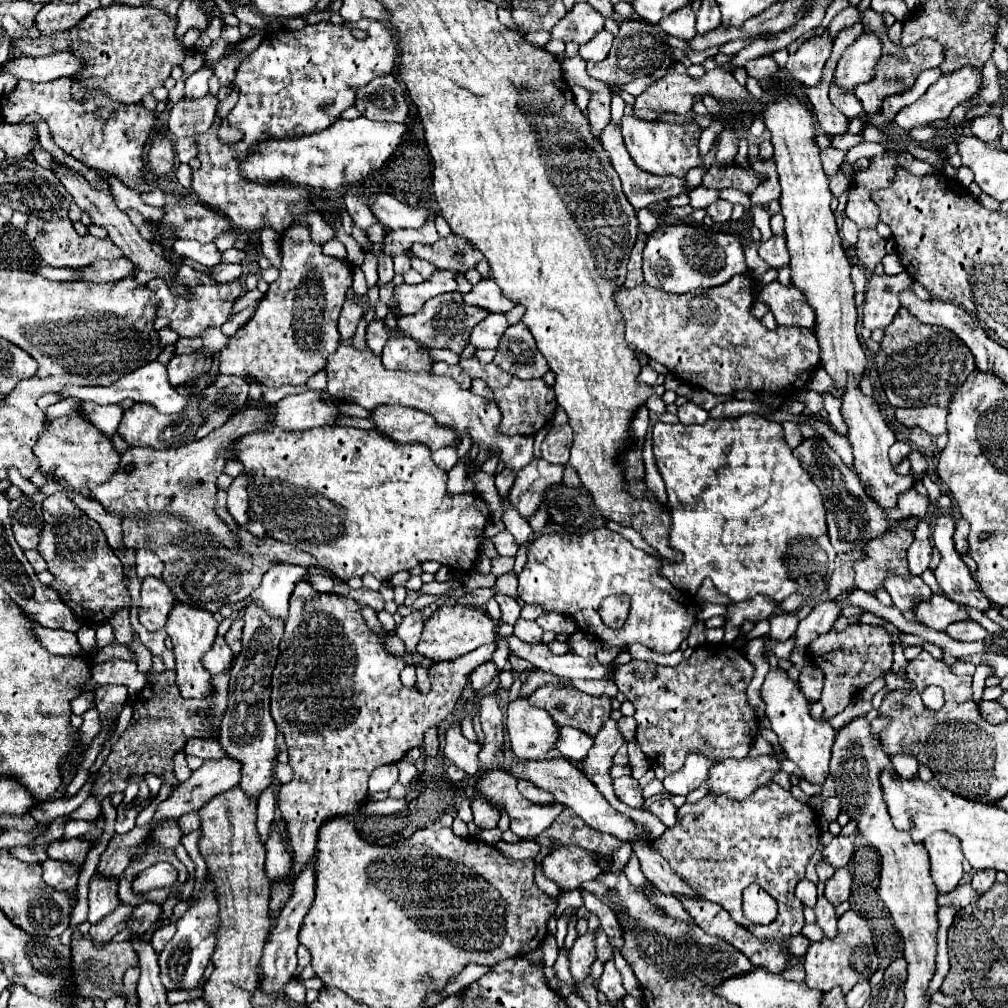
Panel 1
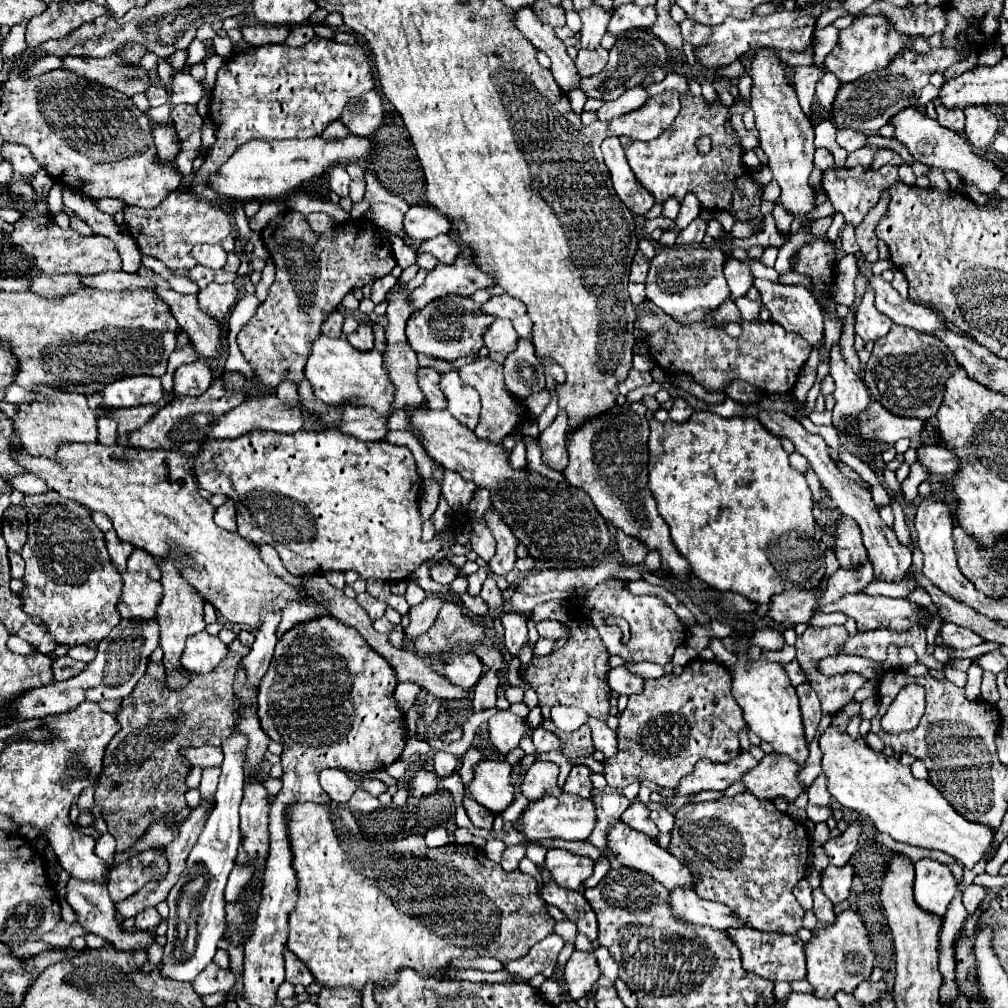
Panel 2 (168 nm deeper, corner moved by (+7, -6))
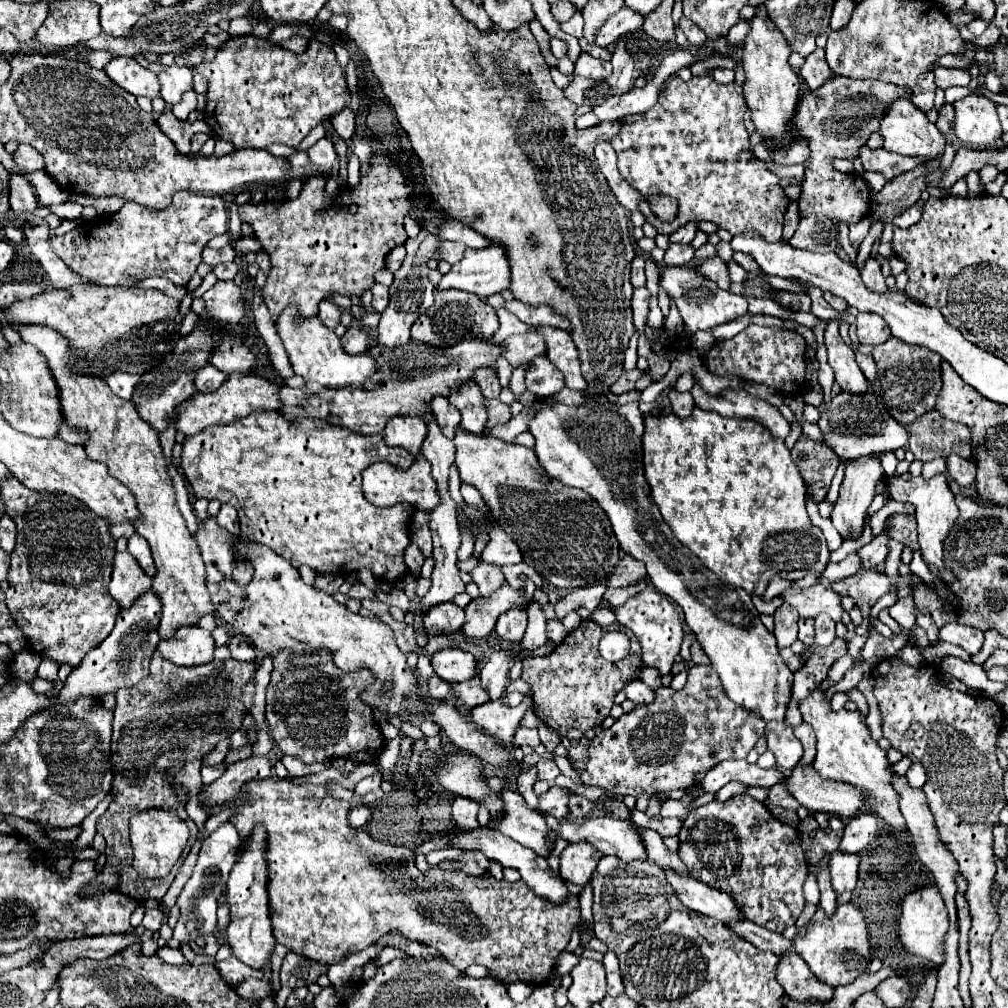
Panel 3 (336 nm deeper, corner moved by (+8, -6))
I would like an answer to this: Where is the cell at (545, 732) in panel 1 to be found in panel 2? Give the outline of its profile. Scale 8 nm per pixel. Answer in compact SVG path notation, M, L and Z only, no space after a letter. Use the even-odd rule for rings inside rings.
M501 711L489 719L489 739L503 755L507 755L511 749L519 747L521 739L529 731L531 729L529 729L527 721L523 721L521 717L515 717L509 711Z

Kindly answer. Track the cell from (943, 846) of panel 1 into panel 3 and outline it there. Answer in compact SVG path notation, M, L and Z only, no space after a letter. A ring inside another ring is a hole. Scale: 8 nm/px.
M922 887L922 889L906 895L906 899L902 903L898 937L900 937L902 947L910 955L924 959L924 963L938 969L938 965L942 965L942 961L944 961L942 945L944 945L946 933L948 933L948 911L946 911L946 905L936 887Z

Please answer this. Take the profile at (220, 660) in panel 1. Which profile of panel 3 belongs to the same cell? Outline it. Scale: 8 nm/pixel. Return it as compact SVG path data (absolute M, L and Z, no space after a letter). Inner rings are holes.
M188 625L174 633L174 639L162 639L158 643L162 657L176 665L202 665L214 657L214 639L198 625Z

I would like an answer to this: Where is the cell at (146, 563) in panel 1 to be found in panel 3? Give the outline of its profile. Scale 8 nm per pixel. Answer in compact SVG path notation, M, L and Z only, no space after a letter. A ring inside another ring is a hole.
M138 533L128 539L128 551L138 559L140 567L146 571L146 575L152 577L156 573L156 565L154 565L152 553L150 553L150 545Z

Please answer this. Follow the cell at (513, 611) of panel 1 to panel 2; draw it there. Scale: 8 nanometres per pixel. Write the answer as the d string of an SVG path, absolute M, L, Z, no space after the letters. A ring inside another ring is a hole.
M485 579L483 589L481 589L481 597L489 605L491 611L497 611L497 609L503 607L503 593L501 593L501 589L497 587L497 583L493 579Z

